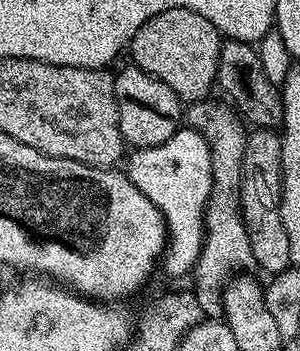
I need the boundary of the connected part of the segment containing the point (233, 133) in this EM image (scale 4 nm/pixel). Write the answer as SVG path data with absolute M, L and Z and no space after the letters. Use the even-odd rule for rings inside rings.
M206 99L190 104L187 109L188 128L196 129L209 144L213 186L209 202L205 205L205 239L201 244L201 257L195 266L197 285L195 292L204 316L217 319L222 316L221 294L235 271L253 261L251 243L241 214L241 164L247 136L242 118L228 104ZM233 269L239 269L233 271Z

